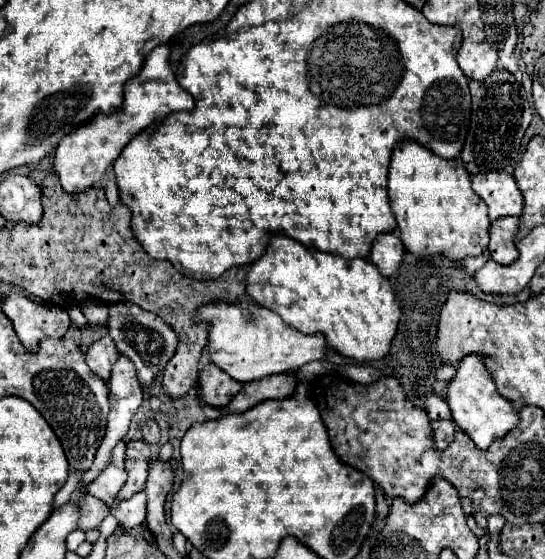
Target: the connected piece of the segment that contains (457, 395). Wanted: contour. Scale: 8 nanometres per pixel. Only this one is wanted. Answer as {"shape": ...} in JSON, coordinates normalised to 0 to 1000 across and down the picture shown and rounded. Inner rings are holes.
{"shape":[[[859,635],[844,646],[844,657],[822,692],[822,725],[829,735],[833,757],[851,775],[859,775],[862,785],[881,803],[895,803],[906,785],[925,782],[936,767],[943,767],[954,757],[950,735],[939,728],[939,717],[932,717],[914,703],[906,674],[892,657],[888,639],[881,635]]]}

